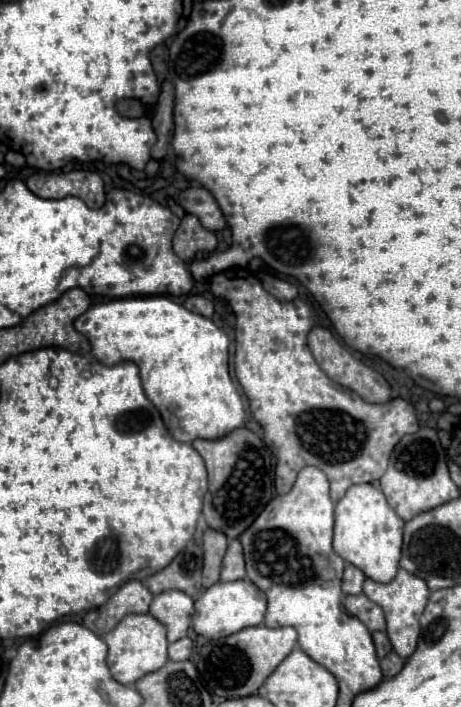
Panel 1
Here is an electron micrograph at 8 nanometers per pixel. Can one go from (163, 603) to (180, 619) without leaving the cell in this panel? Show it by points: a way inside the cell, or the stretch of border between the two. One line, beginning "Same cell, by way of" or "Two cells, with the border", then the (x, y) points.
Same cell, by way of (175, 608)

